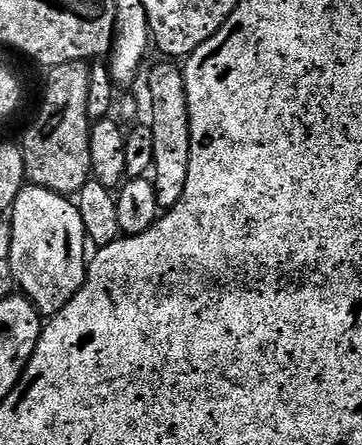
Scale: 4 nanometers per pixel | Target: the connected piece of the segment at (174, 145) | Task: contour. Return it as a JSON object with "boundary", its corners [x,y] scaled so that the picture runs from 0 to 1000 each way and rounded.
{"boundary":[[[486,146],[434,148],[412,166],[412,229],[423,236],[417,281],[428,306],[428,360],[420,400],[428,449],[439,449],[448,474],[483,467],[506,449],[506,422],[517,422],[517,378],[528,351],[528,279],[517,243],[511,169]]]}

